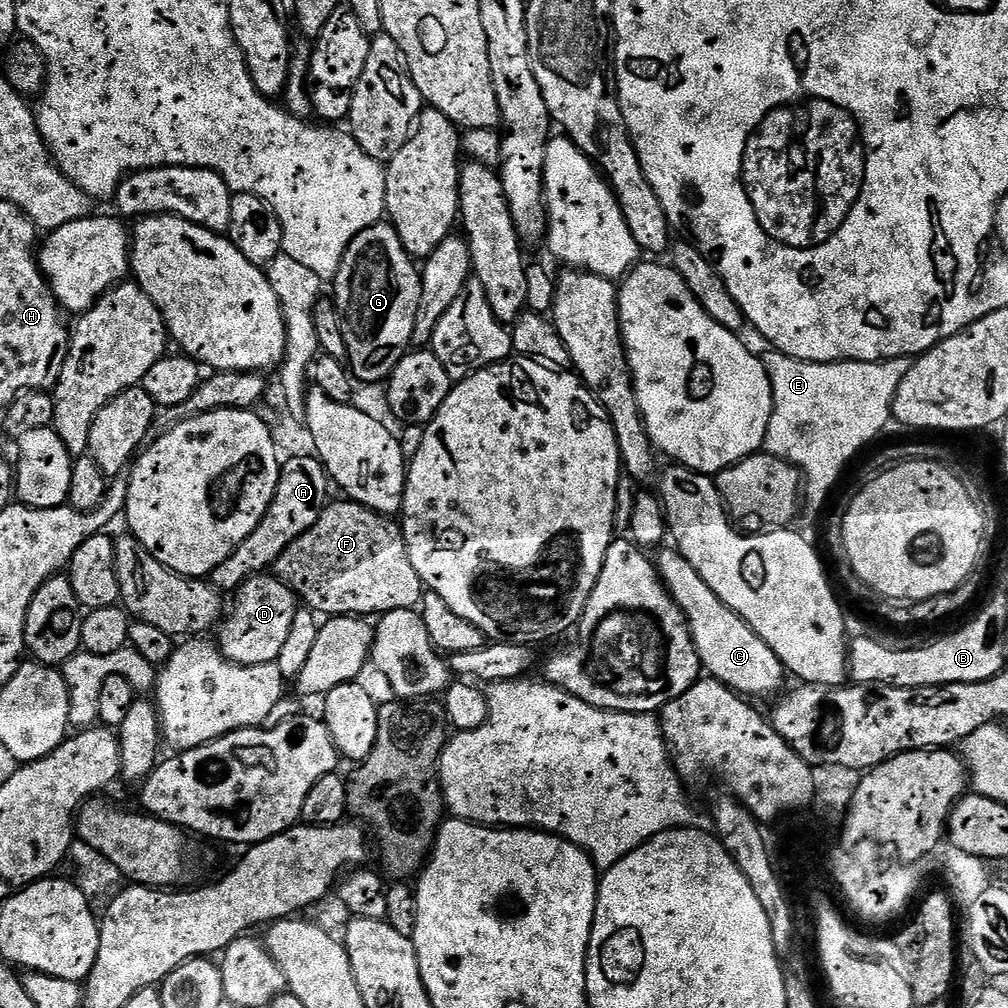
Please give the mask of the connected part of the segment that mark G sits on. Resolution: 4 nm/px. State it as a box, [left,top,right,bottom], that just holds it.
[334,222,422,381]

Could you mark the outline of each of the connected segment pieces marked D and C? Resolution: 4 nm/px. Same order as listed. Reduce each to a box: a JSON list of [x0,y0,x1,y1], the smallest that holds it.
[[218,574,298,667],[658,551,786,698]]

